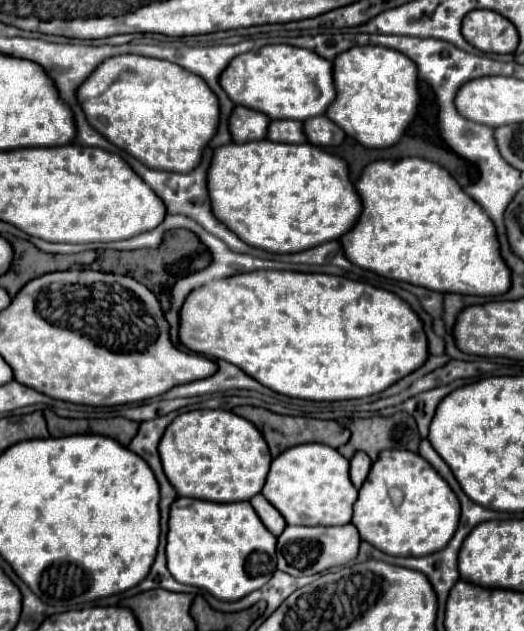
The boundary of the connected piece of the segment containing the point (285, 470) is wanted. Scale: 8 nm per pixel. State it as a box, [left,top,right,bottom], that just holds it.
[261,443,357,525]

